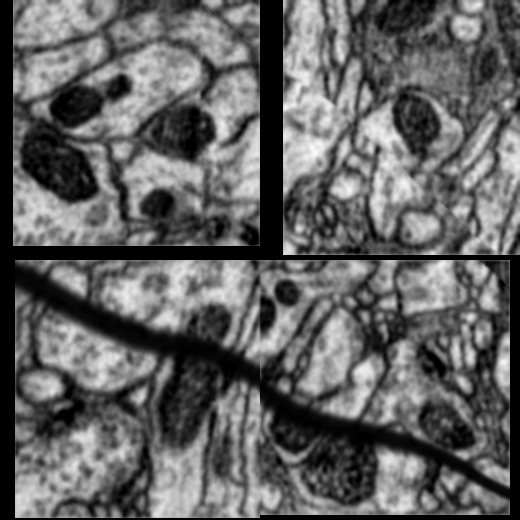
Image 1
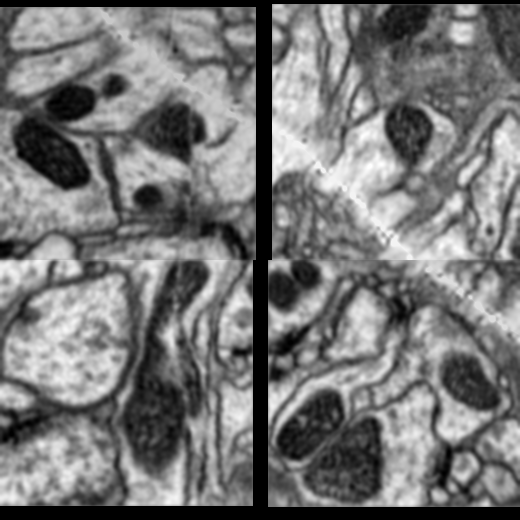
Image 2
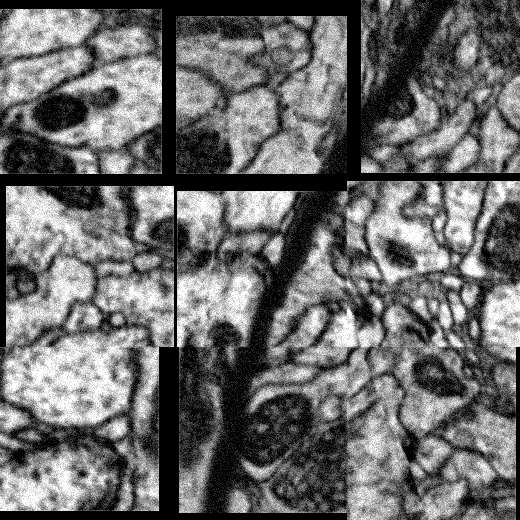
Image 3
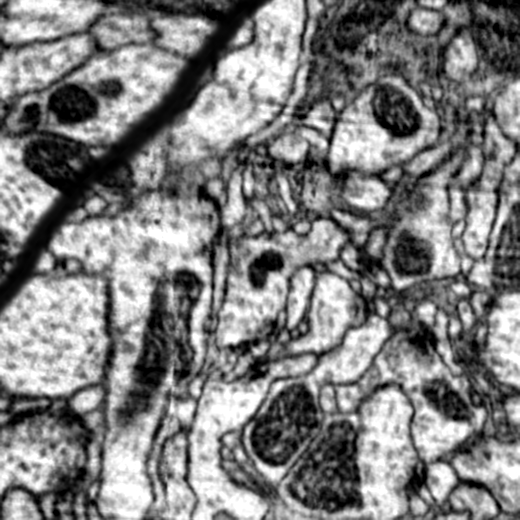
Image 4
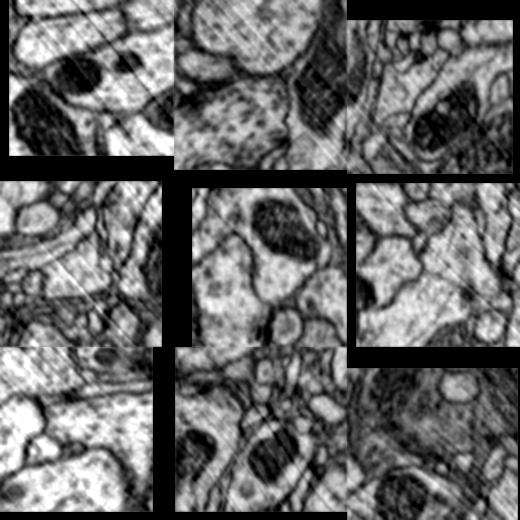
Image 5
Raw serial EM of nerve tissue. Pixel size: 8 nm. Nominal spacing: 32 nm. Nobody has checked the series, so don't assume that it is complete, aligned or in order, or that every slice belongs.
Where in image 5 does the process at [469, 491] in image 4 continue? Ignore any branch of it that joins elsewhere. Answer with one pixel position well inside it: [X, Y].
[318, 338]

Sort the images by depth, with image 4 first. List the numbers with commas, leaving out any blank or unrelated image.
4, 3, 1, 2, 5

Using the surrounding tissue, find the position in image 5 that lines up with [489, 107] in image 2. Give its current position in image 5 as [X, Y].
[486, 465]

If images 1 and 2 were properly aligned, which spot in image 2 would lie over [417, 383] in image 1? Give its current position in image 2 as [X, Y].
[442, 345]

